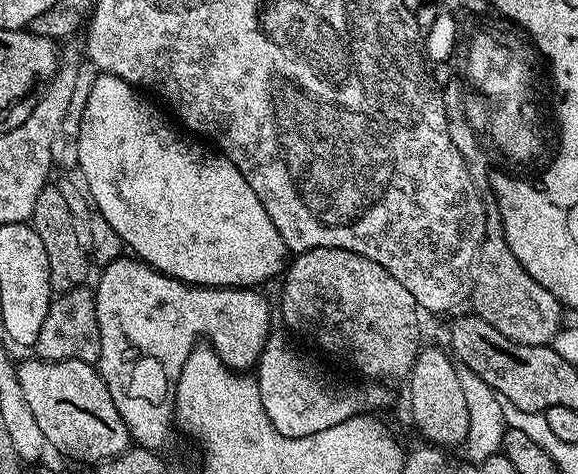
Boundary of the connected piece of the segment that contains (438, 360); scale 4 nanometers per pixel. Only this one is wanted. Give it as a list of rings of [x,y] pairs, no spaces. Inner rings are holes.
[[[421,346],[412,371],[408,374],[408,407],[412,410],[412,423],[420,430],[421,440],[441,449],[463,444],[470,429],[470,414],[466,407],[465,394],[459,381],[460,367],[453,356],[440,347]]]

